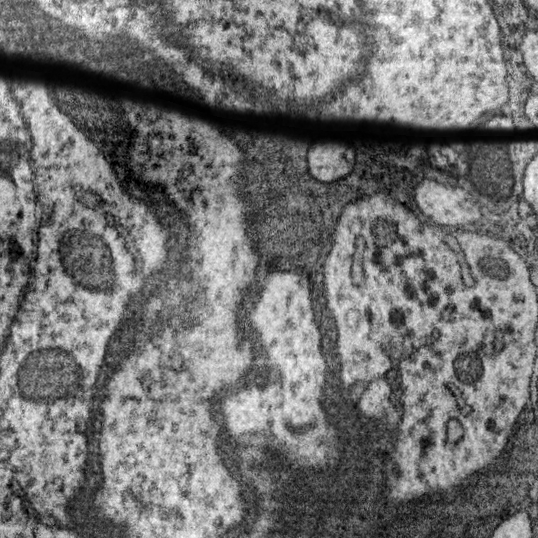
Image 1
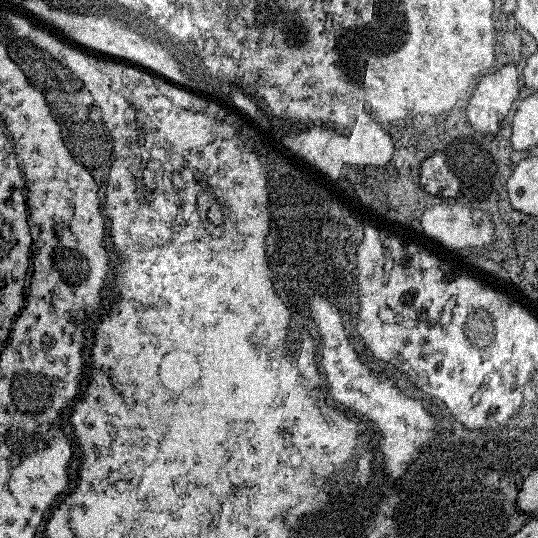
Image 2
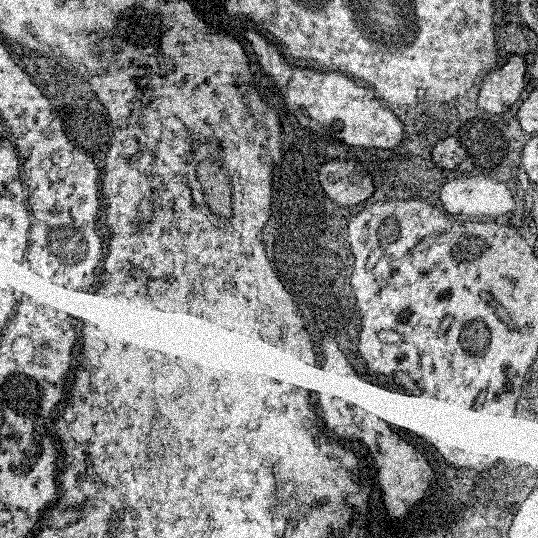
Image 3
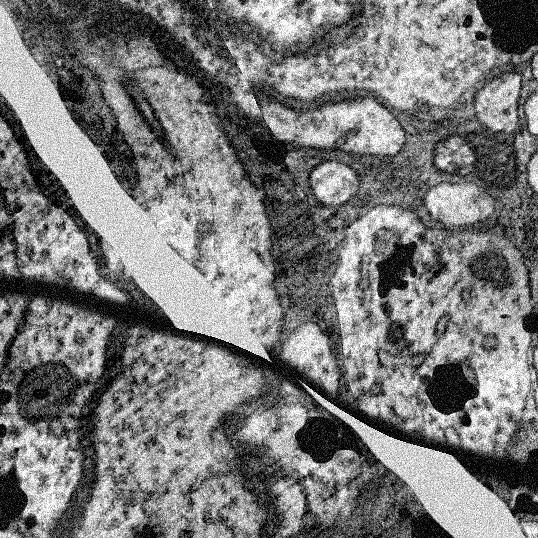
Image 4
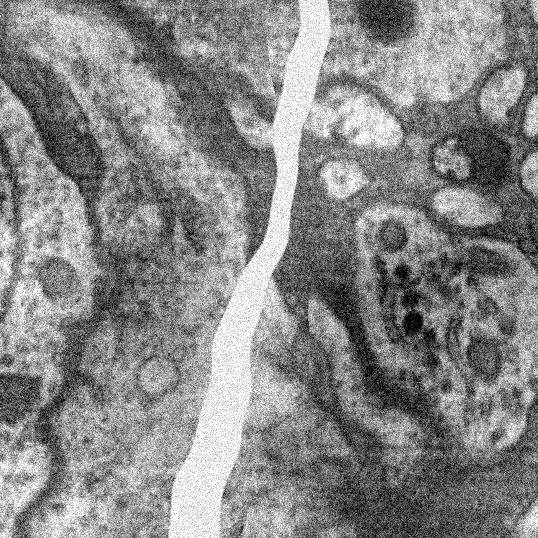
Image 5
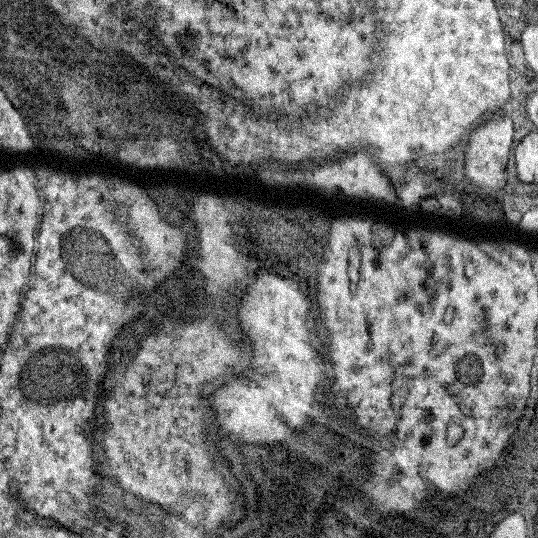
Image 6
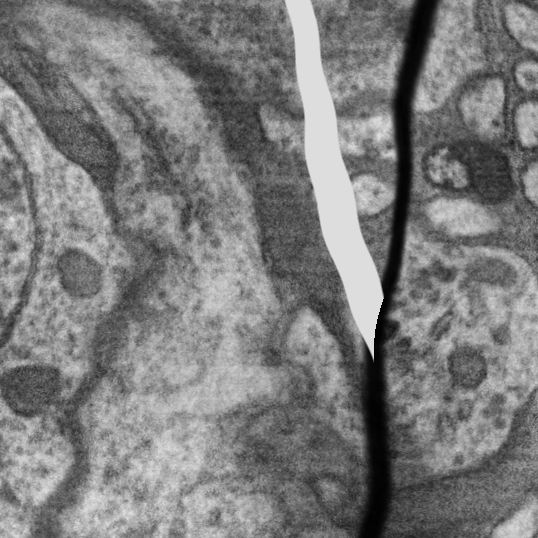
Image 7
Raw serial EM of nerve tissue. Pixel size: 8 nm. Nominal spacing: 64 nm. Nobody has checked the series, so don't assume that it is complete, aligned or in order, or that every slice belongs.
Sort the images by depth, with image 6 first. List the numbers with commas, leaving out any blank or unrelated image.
6, 1, 4, 7, 5, 2, 3

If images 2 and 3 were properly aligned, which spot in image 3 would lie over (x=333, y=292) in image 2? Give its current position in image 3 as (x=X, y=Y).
(x=325, y=316)

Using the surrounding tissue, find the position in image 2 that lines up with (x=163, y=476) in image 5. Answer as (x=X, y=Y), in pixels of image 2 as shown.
(x=187, y=476)

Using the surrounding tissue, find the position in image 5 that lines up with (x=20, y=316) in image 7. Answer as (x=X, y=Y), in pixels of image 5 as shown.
(x=3, y=324)

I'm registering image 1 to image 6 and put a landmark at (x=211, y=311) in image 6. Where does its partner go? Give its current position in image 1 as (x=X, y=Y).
(x=210, y=316)

